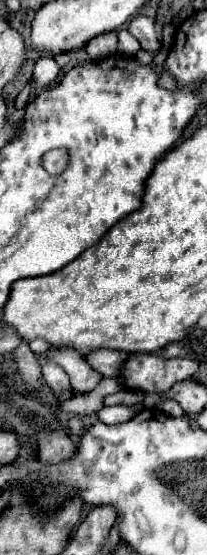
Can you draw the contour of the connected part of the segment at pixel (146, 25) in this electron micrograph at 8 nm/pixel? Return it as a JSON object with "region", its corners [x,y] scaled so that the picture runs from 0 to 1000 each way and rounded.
{"region":[[[652,29],[623,40],[623,58],[671,72],[691,90],[768,90],[768,72],[749,61],[749,47],[739,47],[739,32],[710,29]]]}

